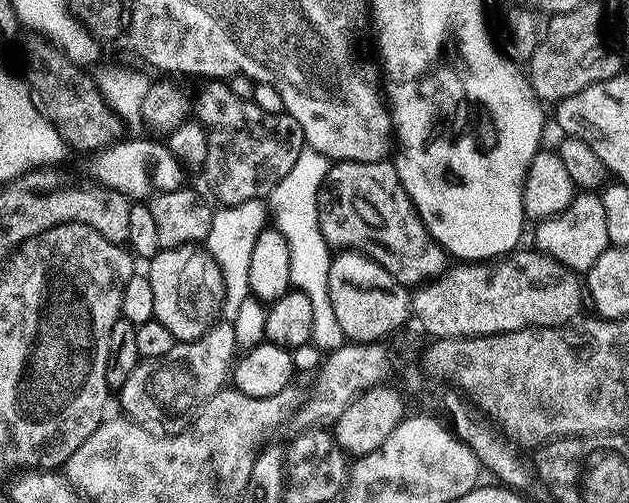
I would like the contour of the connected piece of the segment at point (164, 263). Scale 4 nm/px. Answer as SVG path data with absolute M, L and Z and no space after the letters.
M194 244L160 249L148 265L151 266L145 269L145 276L153 289L154 320L165 323L179 343L195 341L205 335L220 316L223 303L219 268L206 248Z

